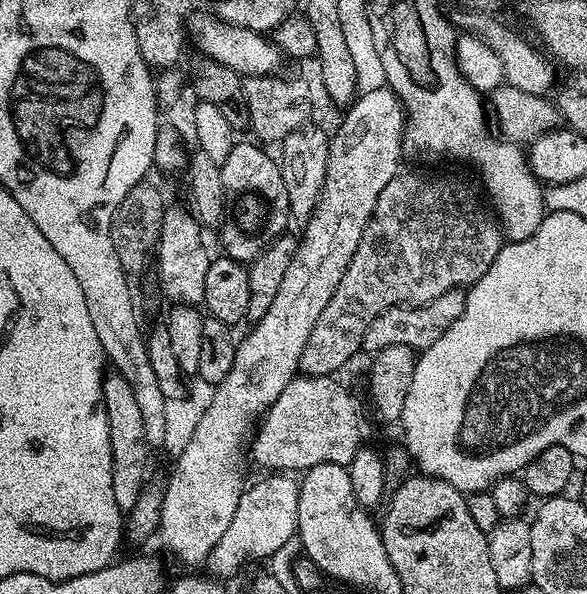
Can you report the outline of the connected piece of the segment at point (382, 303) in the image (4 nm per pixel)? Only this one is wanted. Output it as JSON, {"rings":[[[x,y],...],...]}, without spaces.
{"rings":[[[400,172],[390,180],[386,188],[382,190],[381,196],[378,197],[377,206],[374,208],[372,218],[369,220],[365,231],[362,232],[357,251],[354,252],[354,256],[350,260],[348,270],[344,274],[344,279],[340,281],[338,294],[342,300],[346,300],[346,330],[344,330],[344,334],[340,330],[340,338],[346,336],[346,342],[340,342],[340,363],[343,366],[347,367],[352,362],[352,357],[358,352],[361,353],[364,337],[366,336],[366,328],[370,328],[370,324],[379,314],[386,312],[391,306],[433,302],[435,298],[451,290],[471,287],[472,283],[478,281],[483,276],[486,268],[490,268],[490,264],[494,264],[500,247],[505,245],[506,235],[500,228],[497,215],[487,205],[485,206],[476,199],[475,192],[466,183],[455,182],[452,178],[423,178],[420,174],[405,174],[405,172]]]}

